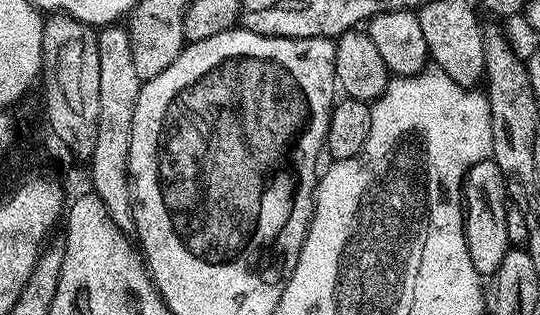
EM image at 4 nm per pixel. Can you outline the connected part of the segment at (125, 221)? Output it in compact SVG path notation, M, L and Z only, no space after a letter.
M105 26L97 32L99 46L99 134L95 134L95 154L87 162L93 179L92 191L101 199L111 216L111 222L124 234L136 233L133 217L133 189L129 179L131 126L135 122L135 102L143 81L135 74L131 58L131 38L128 27Z

